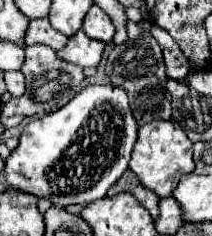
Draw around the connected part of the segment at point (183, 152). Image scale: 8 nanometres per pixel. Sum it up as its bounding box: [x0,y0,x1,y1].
[129,121,195,197]

